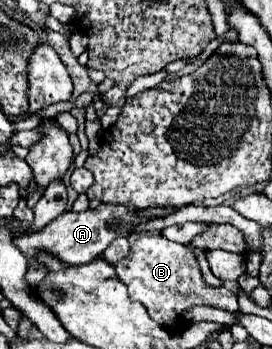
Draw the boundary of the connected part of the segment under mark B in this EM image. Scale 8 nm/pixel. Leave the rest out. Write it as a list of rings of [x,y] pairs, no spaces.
[[[161,234],[141,236],[131,244],[129,258],[123,258],[115,266],[119,280],[127,286],[129,296],[141,302],[149,316],[169,332],[179,332],[183,314],[189,312],[193,306],[211,306],[219,310],[237,312],[237,294],[227,288],[213,288],[209,286],[199,270],[197,258],[177,242],[169,242]]]

